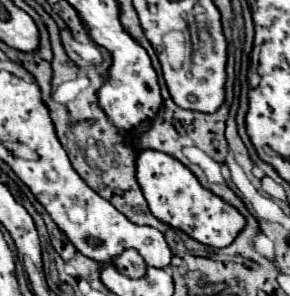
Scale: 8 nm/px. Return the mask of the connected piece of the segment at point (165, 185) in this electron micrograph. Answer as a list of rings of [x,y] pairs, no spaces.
[[[151,149],[143,151],[137,157],[137,181],[143,189],[151,213],[159,221],[185,231],[189,237],[201,241],[203,245],[227,247],[245,227],[245,217],[233,205],[225,203],[221,197],[205,189],[181,161],[173,159],[167,153]]]

